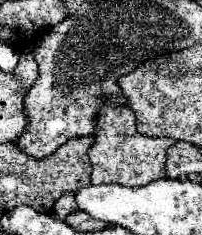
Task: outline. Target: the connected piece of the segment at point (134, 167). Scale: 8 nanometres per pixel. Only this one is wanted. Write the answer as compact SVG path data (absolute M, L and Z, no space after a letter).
M103 102L101 110L97 112L93 144L89 148L89 162L93 168L91 184L145 186L157 178L167 178L165 176L165 156L171 144L175 144L175 140L141 136L135 130L133 110L129 106Z

